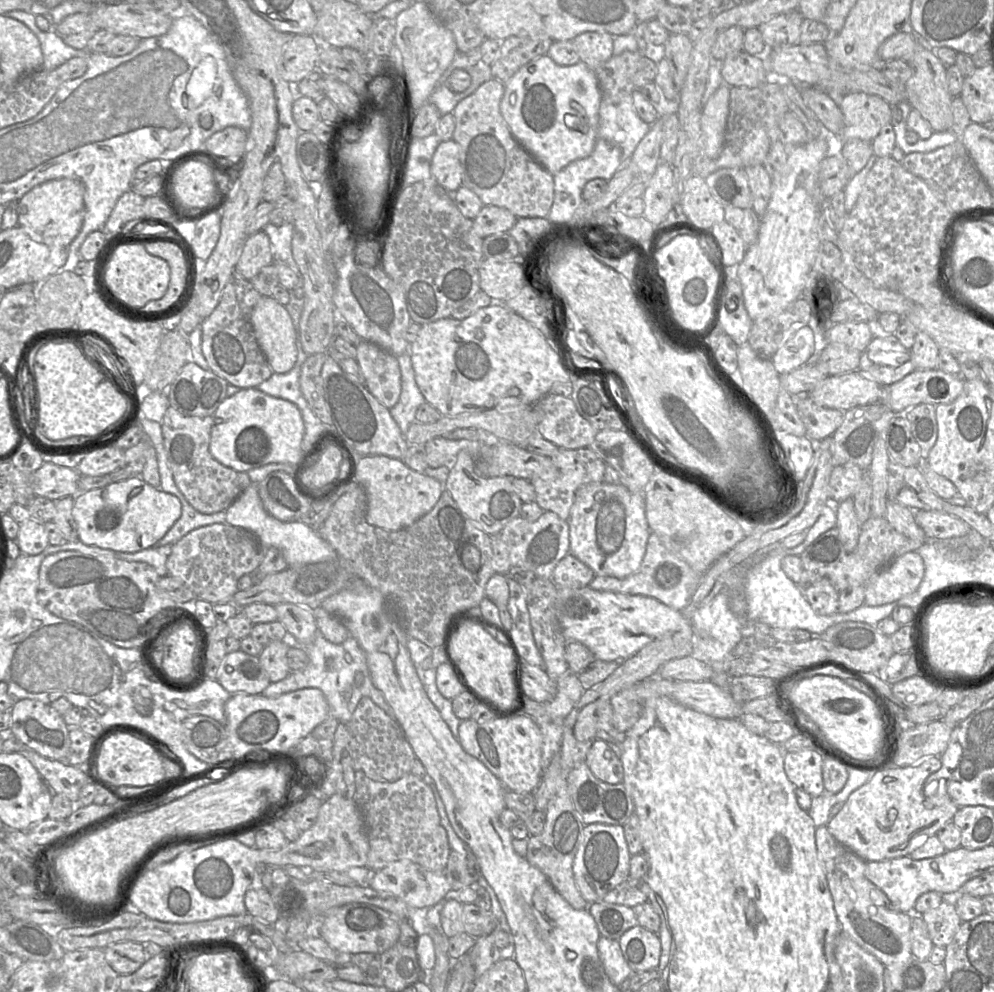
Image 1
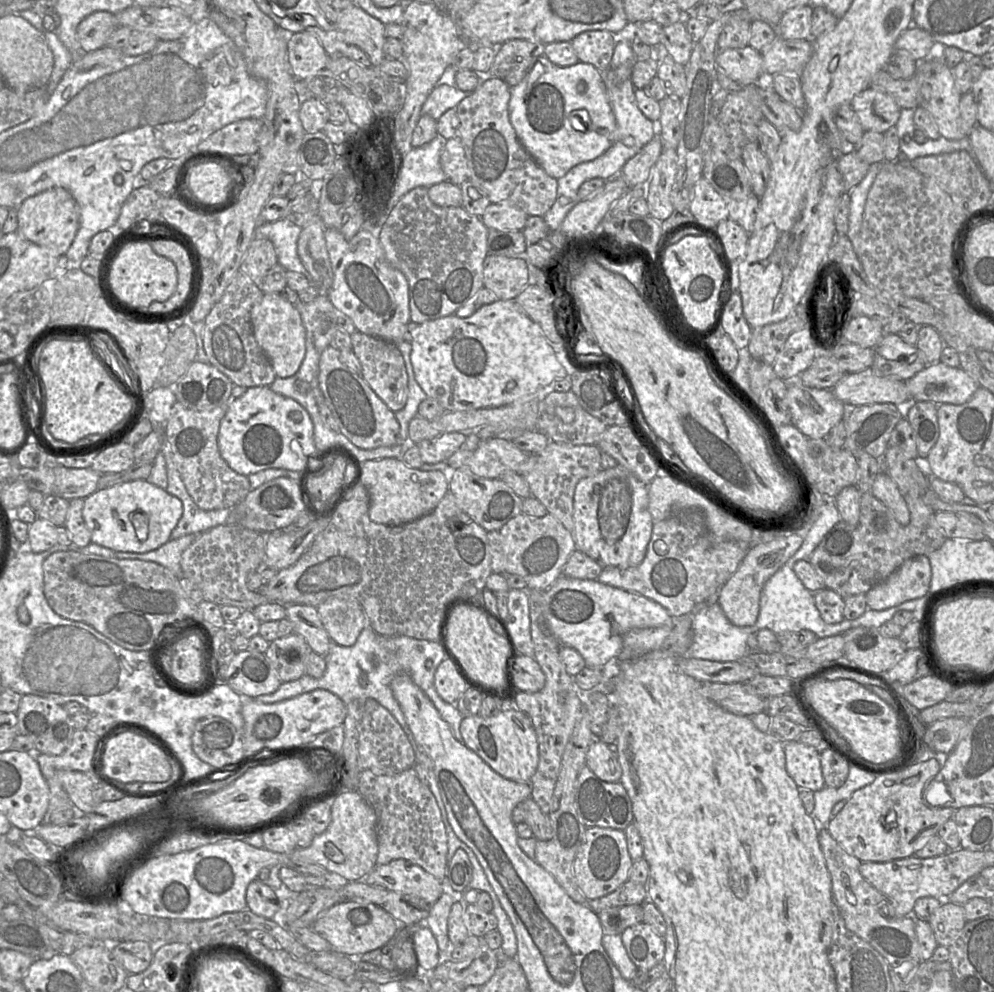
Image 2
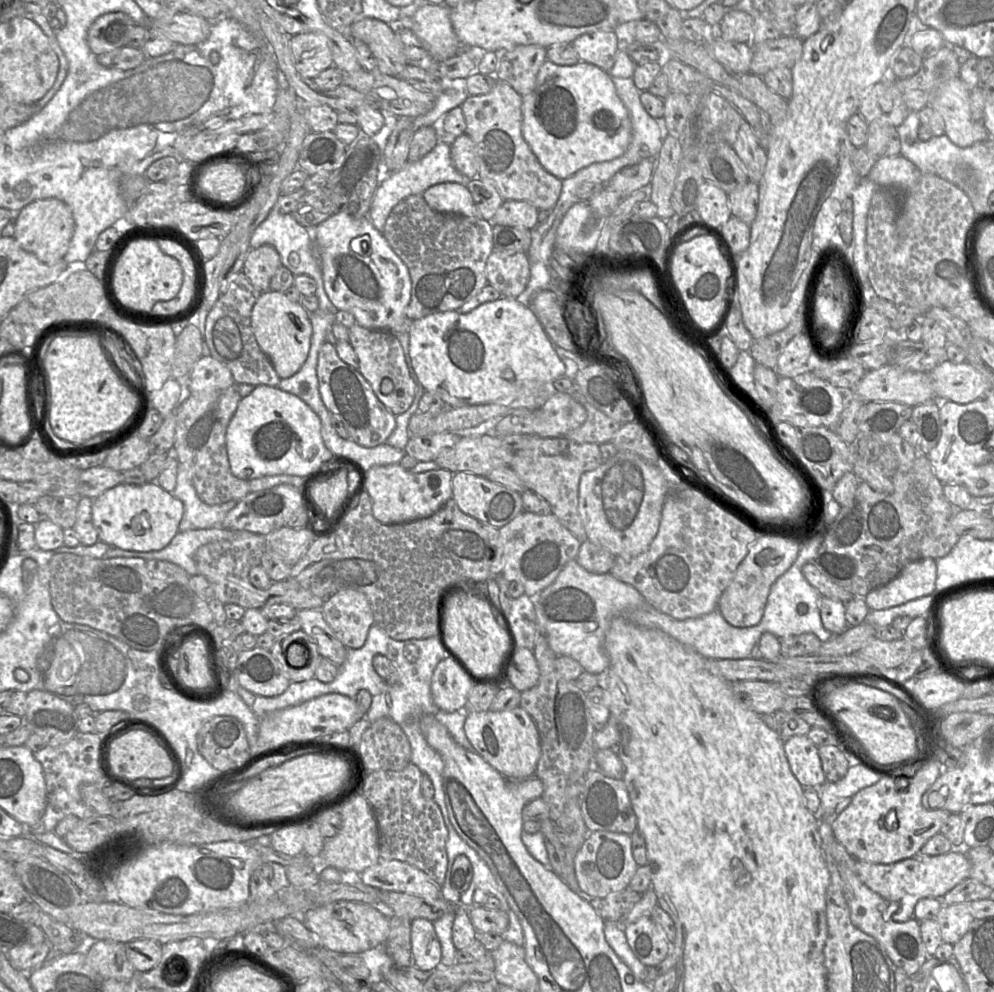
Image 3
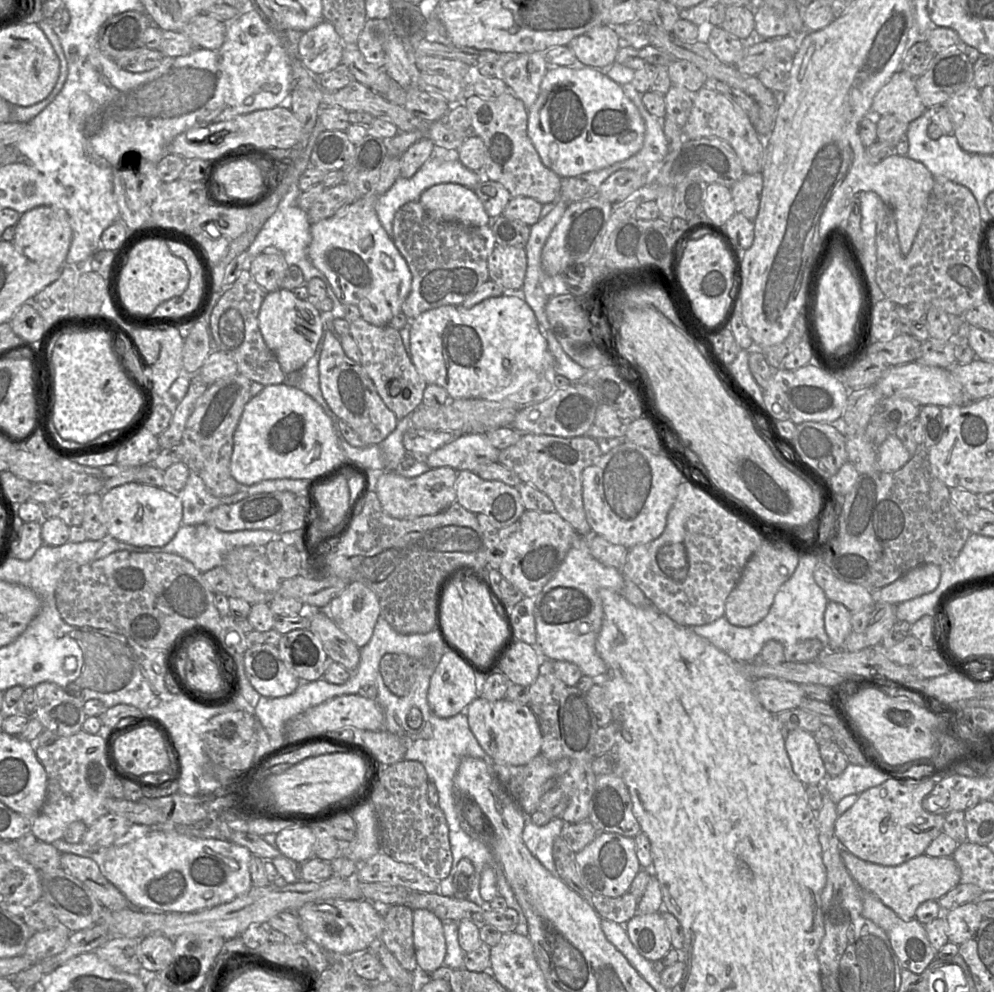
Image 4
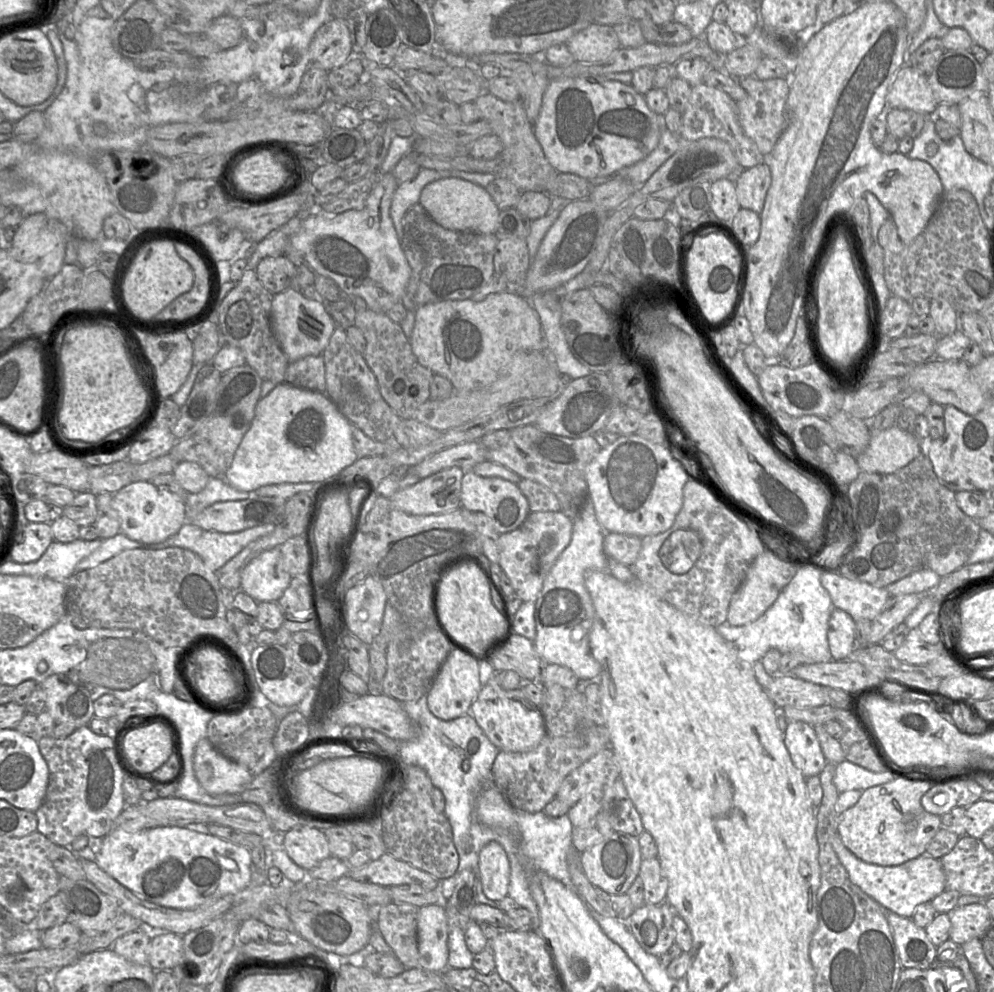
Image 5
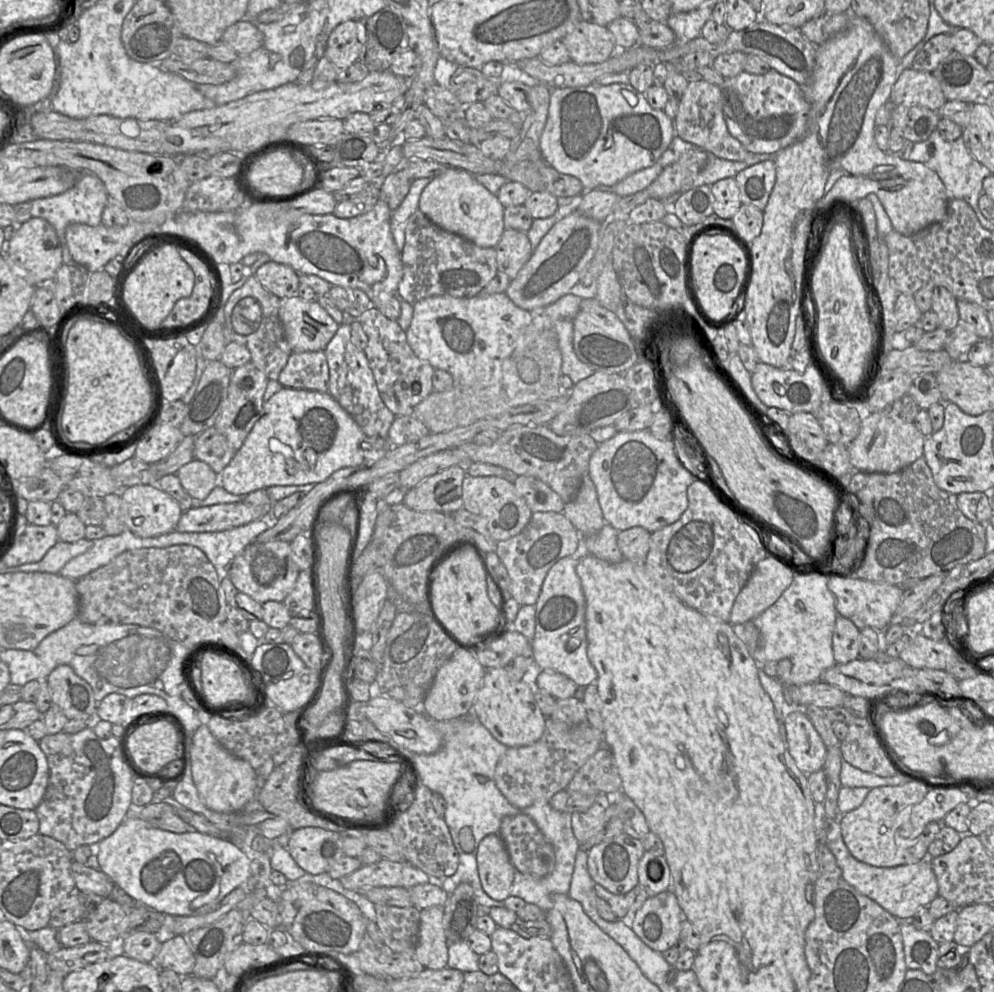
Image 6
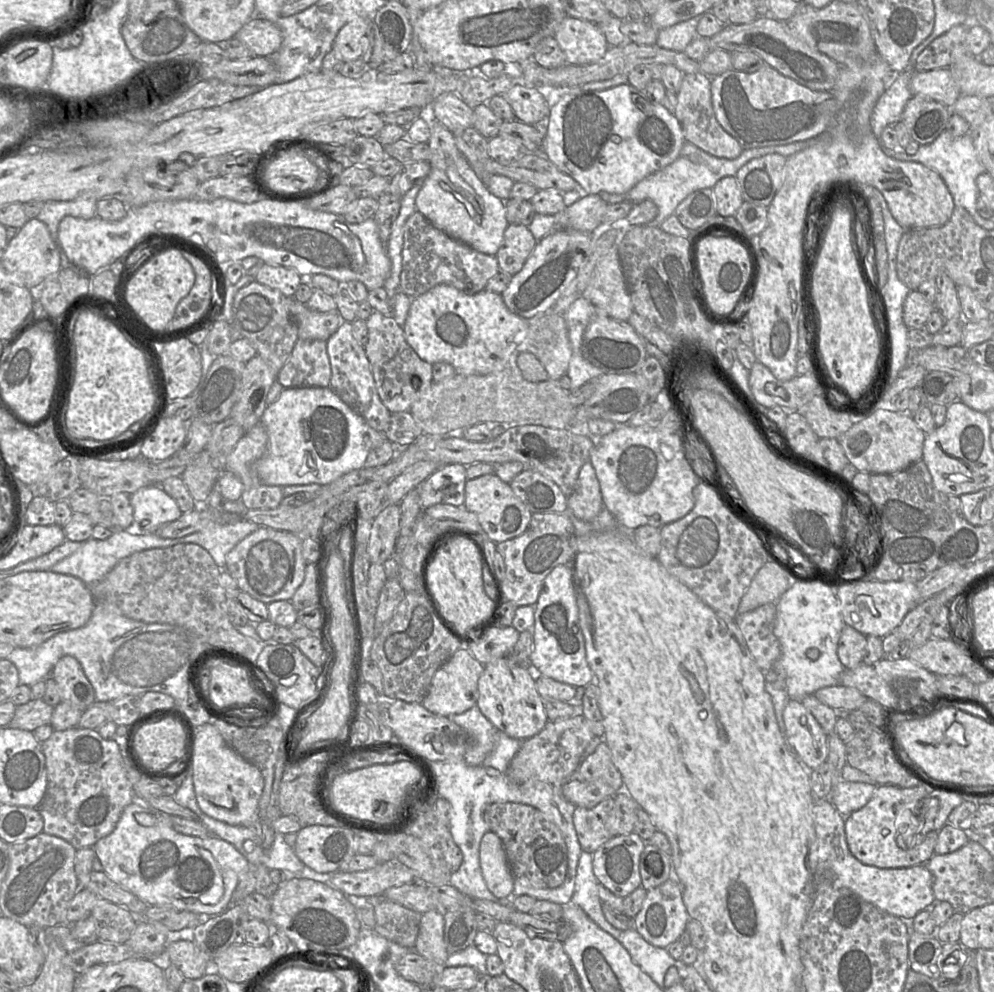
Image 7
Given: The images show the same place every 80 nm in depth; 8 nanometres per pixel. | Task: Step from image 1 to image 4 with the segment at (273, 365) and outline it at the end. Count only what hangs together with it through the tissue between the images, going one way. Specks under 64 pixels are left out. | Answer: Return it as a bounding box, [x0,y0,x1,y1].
[259,289,325,374]

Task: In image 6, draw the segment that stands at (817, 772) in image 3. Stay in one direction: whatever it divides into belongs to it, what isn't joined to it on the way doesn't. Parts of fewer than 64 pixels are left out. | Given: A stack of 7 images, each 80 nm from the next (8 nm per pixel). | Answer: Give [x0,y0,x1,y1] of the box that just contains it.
[784,709,827,774]

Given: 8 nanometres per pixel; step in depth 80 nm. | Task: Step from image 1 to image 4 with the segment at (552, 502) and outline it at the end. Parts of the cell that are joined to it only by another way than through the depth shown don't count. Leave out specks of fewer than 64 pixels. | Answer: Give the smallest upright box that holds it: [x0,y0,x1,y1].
[498,434,602,537]

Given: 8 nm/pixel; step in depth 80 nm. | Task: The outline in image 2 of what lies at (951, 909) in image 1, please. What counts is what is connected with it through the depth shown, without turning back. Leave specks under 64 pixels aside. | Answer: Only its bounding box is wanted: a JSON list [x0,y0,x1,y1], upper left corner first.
[928,901,967,947]

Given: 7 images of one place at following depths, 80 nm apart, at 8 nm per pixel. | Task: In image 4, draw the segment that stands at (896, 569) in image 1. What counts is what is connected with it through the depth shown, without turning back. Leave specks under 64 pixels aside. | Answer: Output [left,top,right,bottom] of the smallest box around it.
[872,564,941,605]

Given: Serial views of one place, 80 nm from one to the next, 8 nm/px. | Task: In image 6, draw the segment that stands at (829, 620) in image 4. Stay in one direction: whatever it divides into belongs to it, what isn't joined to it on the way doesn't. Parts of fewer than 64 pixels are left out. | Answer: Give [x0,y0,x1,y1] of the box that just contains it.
[832,615,860,664]

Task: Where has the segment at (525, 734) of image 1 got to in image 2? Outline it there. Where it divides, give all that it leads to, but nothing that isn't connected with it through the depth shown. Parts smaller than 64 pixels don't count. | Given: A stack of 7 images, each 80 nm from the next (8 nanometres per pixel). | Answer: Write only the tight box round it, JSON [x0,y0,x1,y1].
[460,707,539,783]

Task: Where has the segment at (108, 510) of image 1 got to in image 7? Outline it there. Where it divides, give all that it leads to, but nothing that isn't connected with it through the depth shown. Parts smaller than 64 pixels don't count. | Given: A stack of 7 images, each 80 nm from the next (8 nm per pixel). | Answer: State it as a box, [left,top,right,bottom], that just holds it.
[130,485,181,533]

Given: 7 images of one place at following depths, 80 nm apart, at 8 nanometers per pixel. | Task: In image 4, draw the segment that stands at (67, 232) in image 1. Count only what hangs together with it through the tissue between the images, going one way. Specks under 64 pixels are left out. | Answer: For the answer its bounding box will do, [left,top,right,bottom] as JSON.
[12,206,72,272]

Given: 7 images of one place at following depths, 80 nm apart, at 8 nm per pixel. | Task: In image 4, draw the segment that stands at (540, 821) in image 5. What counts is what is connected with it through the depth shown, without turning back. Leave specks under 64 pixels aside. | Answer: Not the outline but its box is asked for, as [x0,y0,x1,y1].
[522,816,565,874]

